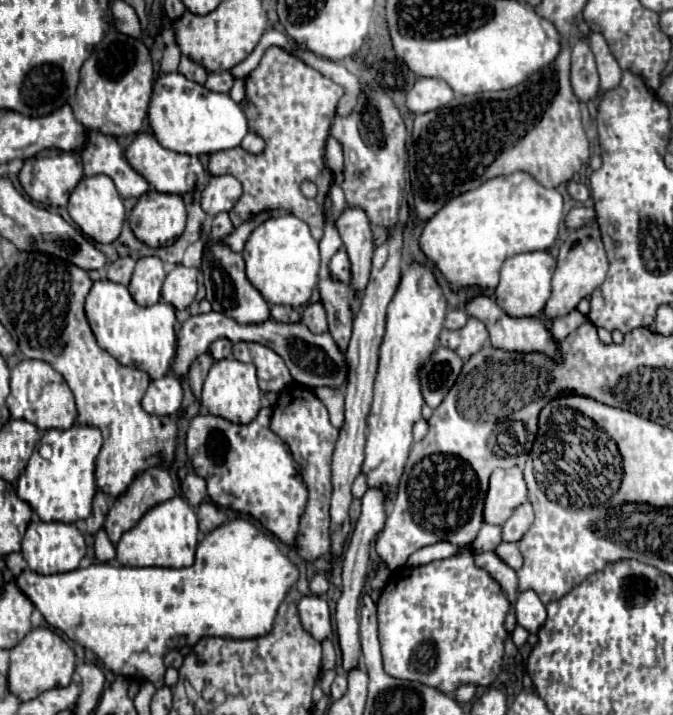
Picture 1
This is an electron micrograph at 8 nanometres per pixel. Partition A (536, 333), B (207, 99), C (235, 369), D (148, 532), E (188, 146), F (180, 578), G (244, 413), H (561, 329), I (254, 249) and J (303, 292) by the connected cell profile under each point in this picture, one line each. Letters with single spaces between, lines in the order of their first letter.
A
B E
C G
D
F
H
I J

